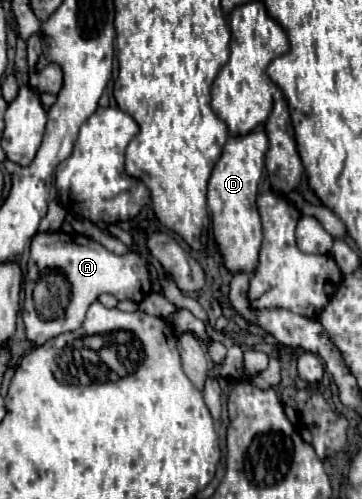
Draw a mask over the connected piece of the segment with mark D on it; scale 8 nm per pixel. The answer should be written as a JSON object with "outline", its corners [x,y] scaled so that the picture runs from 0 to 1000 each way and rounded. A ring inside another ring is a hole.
{"outline":[[[729,253],[702,257],[685,269],[641,269],[597,325],[580,365],[575,365],[575,421],[586,433],[591,477],[602,485],[608,509],[624,521],[635,545],[696,545],[713,529],[713,501],[724,485],[724,453],[707,417],[713,369],[729,341],[729,317],[740,305],[740,273]]]}

